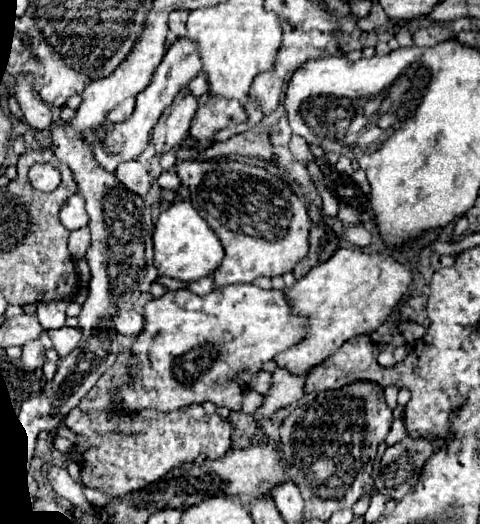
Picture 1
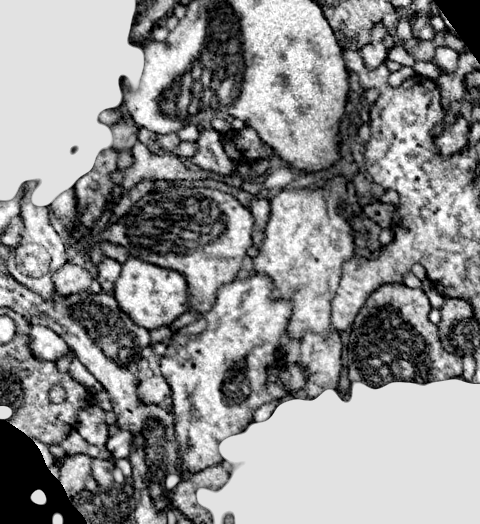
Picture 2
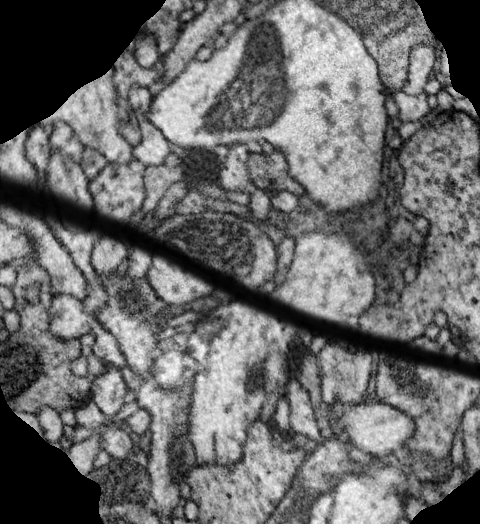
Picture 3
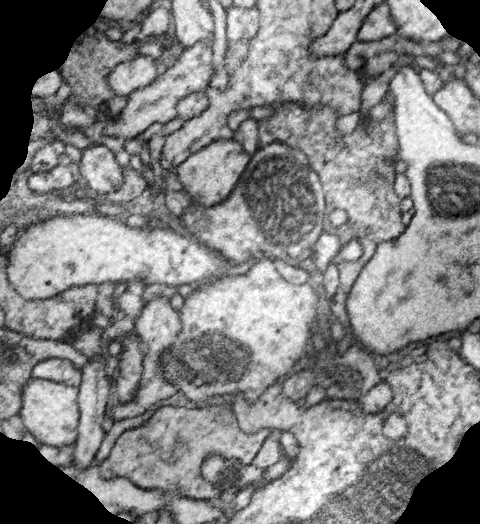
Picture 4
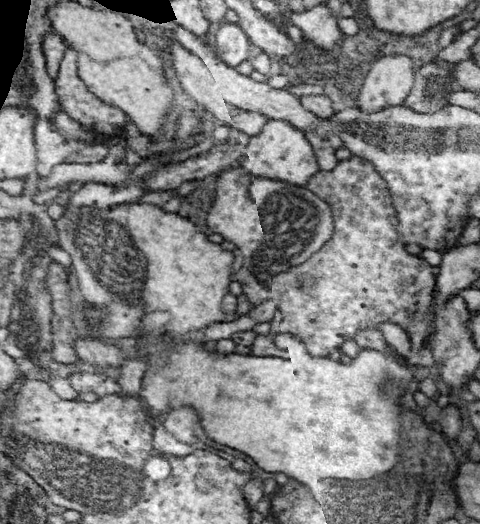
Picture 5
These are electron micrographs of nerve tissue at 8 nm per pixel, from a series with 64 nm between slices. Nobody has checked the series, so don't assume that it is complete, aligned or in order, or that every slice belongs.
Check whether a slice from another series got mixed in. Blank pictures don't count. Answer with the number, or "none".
none

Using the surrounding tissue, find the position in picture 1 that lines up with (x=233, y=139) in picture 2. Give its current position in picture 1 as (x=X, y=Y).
(x=344, y=180)

